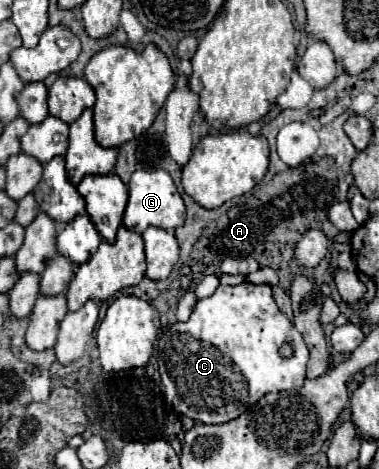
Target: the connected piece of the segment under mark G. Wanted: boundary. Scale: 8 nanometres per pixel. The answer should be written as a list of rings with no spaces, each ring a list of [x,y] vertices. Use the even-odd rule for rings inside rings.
[[[161,168],[133,172],[131,182],[129,182],[129,202],[125,208],[123,224],[129,230],[143,232],[149,226],[175,230],[177,226],[183,226],[183,222],[185,222],[185,204],[183,204],[183,198],[179,194],[173,178],[169,176],[169,172],[161,170]]]

